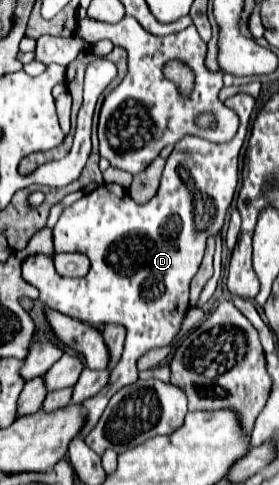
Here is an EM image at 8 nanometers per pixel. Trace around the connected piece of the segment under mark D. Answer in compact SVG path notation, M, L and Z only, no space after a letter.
M247 93L233 95L225 101L229 109L233 109L239 117L239 131L229 143L211 143L207 139L189 135L183 137L173 153L167 157L163 177L159 191L155 197L151 197L147 203L137 205L125 187L121 185L101 185L95 191L83 195L79 201L75 201L71 207L63 211L57 225L53 227L53 239L55 239L55 253L85 253L91 261L91 269L87 277L81 279L69 279L61 277L55 271L53 257L51 255L31 255L23 263L23 279L39 289L39 301L63 315L69 315L73 319L79 319L83 323L89 323L93 327L105 325L105 323L119 323L127 327L127 339L125 349L121 355L121 361L111 371L107 387L103 387L101 393L95 397L83 401L83 407L87 409L87 423L81 431L85 435L95 427L99 421L103 409L107 407L109 399L125 385L133 385L137 381L137 361L143 353L167 347L175 339L175 335L181 329L181 323L189 309L189 283L199 271L207 239L217 235L223 229L227 209L231 205L239 181L239 156L245 142L250 126L251 114L255 107L255 99Z

